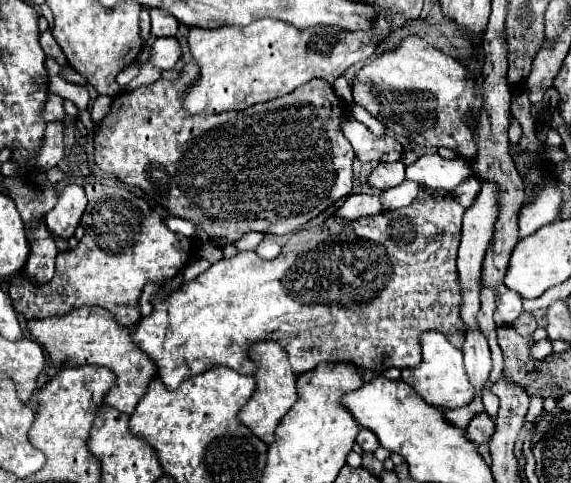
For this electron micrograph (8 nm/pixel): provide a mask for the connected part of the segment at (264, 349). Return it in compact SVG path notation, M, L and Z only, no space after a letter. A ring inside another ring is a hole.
M256 343L250 349L250 359L260 361L260 369L254 373L256 379L256 389L250 397L250 401L240 409L240 423L246 425L256 437L260 437L264 443L274 441L274 429L278 427L280 419L290 411L290 407L296 403L298 393L296 393L296 375L292 373L292 367L288 363L288 357L278 343Z

